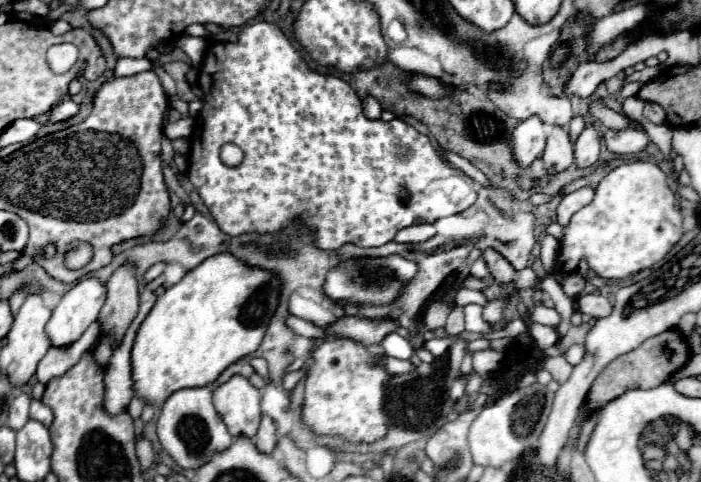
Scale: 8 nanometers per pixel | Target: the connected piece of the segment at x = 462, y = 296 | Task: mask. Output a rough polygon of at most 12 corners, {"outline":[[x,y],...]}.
{"outline":[[462,288],[456,294],[456,304],[486,306],[484,292]]}

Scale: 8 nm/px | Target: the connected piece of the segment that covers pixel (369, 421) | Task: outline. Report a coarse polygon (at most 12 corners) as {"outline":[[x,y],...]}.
{"outline":[[324,340],[302,422],[374,444],[388,434],[384,354]]}

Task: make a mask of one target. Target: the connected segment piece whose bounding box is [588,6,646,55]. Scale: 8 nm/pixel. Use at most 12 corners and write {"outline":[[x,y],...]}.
{"outline":[[634,6],[596,20],[588,53],[634,32],[646,20],[646,6]]}

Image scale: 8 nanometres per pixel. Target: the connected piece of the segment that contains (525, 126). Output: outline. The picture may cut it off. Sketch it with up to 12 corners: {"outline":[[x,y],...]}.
{"outline":[[538,116],[512,132],[512,154],[526,168],[546,146]]}

